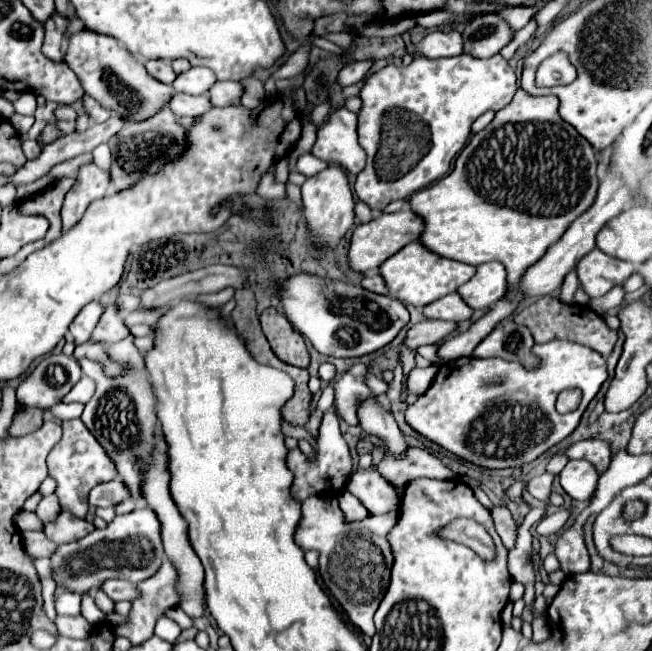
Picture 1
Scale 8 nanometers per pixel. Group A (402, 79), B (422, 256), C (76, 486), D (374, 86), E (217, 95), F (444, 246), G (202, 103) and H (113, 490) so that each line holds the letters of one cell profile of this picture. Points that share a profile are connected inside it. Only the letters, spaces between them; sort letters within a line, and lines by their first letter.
A D
B
C
E
F
G
H

